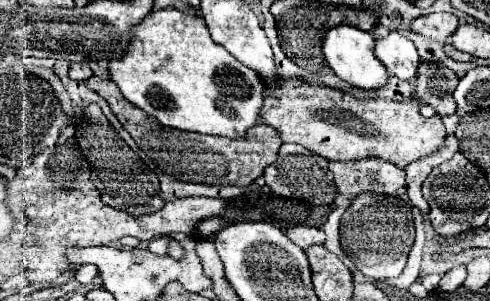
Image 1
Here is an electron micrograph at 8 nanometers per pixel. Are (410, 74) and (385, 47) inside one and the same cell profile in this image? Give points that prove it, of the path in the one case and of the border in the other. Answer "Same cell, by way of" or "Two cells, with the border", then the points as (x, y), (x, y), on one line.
Same cell, by way of (410, 66)

